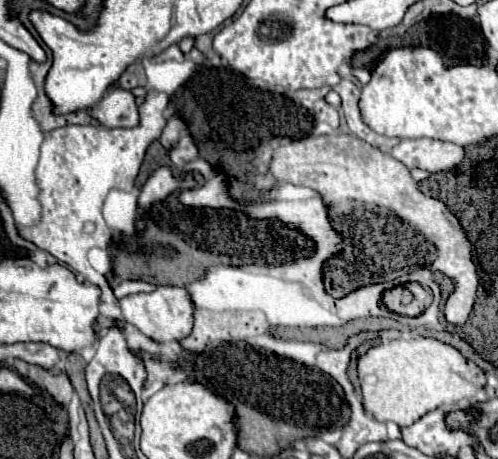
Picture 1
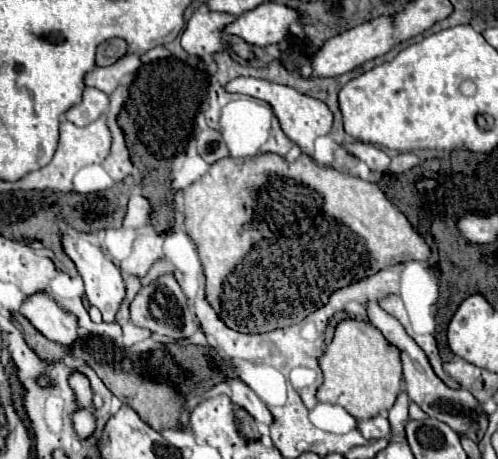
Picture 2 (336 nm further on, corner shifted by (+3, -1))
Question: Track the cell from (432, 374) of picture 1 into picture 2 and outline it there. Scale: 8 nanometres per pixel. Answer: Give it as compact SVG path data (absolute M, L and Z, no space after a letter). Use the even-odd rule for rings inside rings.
M349 318L341 322L335 330L333 342L327 346L327 352L319 358L319 364L325 380L317 390L317 400L337 404L357 420L367 420L383 410L391 410L403 386L401 350L369 322Z

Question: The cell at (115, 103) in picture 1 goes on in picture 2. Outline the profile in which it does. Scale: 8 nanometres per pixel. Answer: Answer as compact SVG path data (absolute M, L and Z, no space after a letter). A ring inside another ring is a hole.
M87 88L83 92L81 104L67 110L65 118L77 126L85 126L87 122L93 122L109 108L109 96L97 88Z

